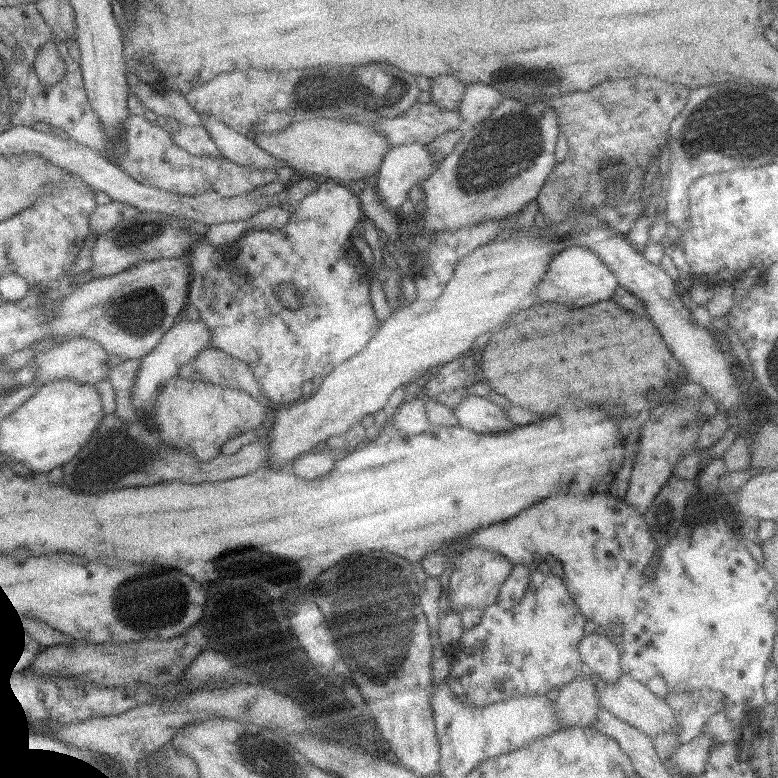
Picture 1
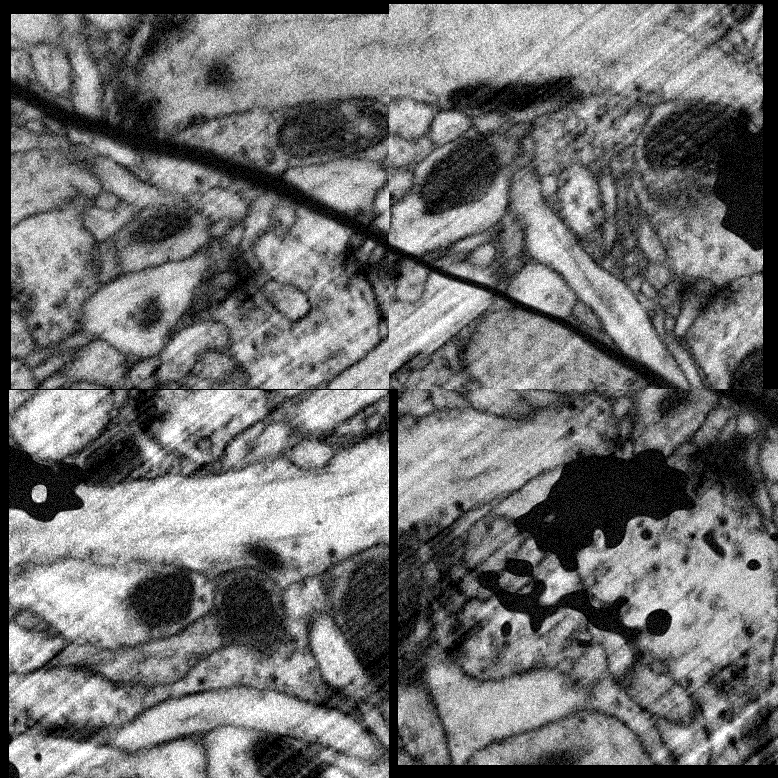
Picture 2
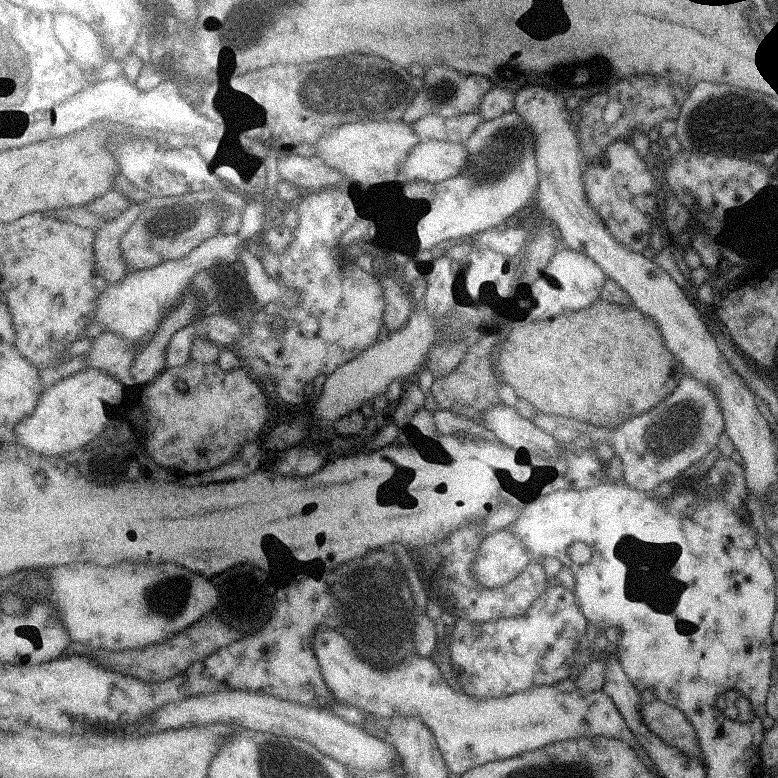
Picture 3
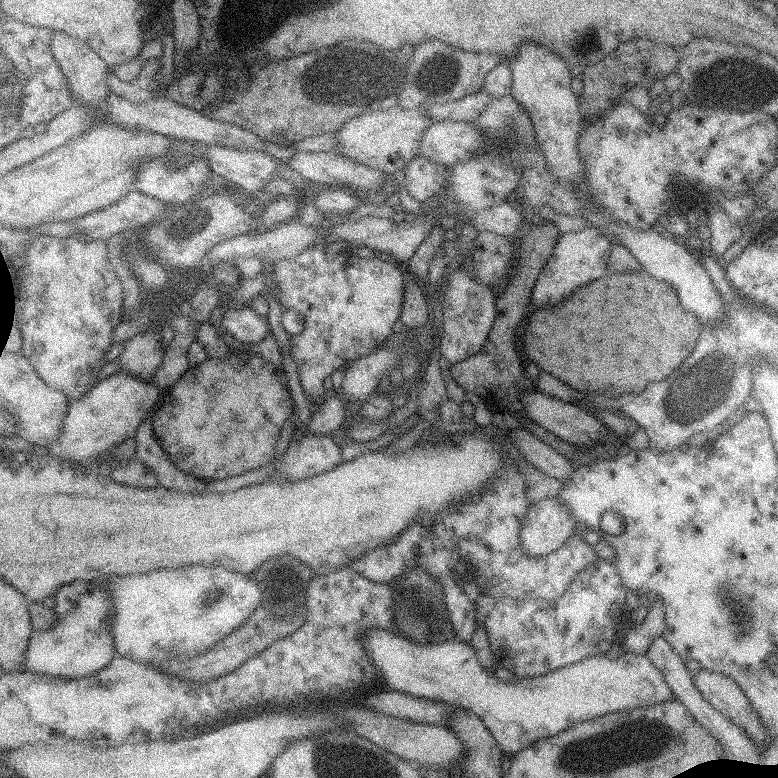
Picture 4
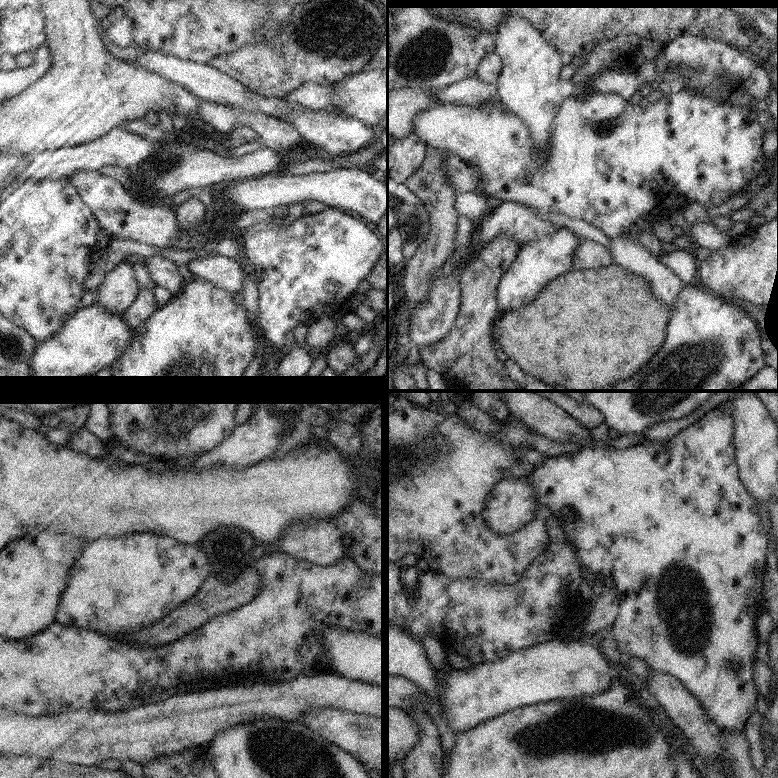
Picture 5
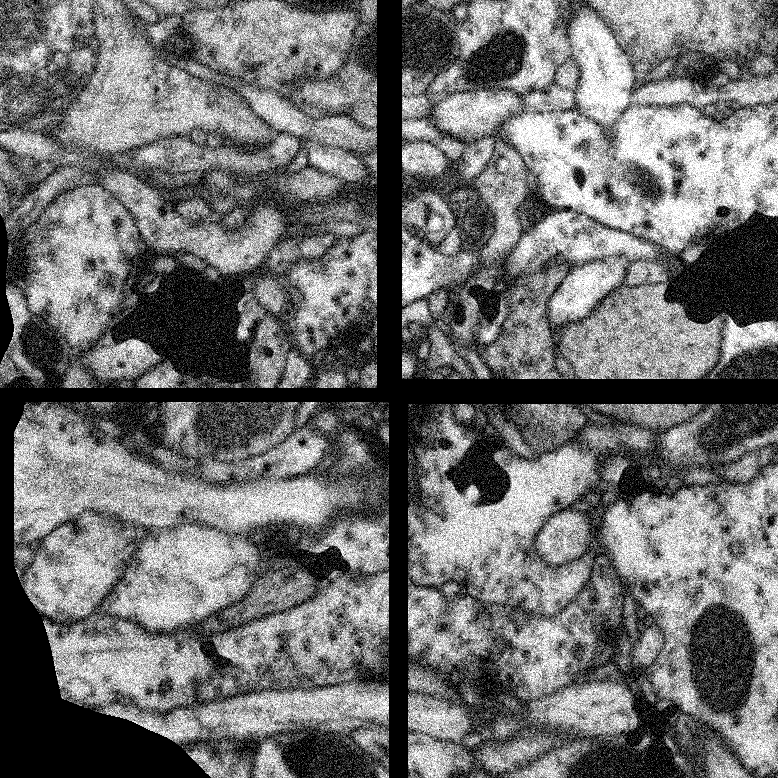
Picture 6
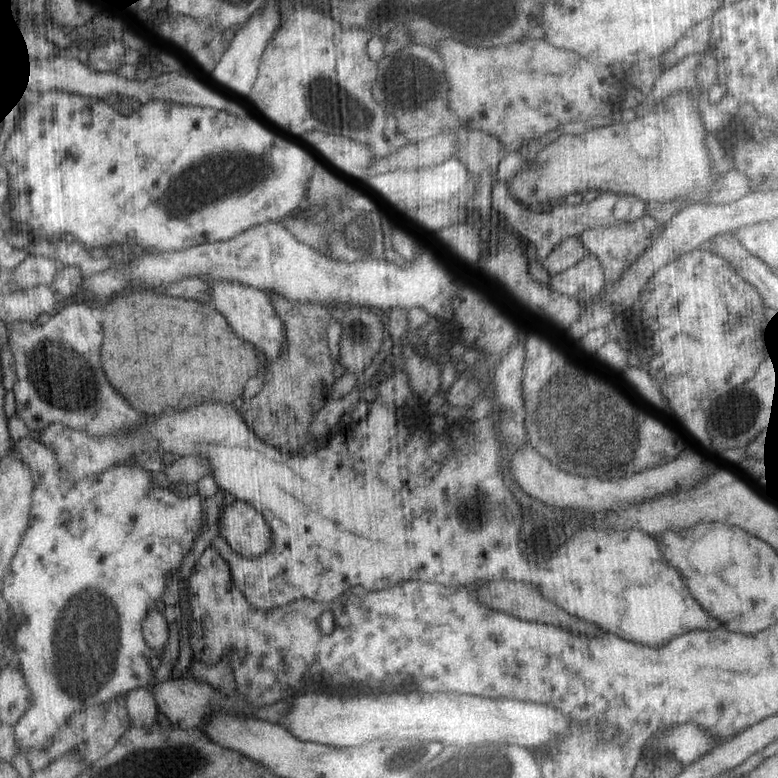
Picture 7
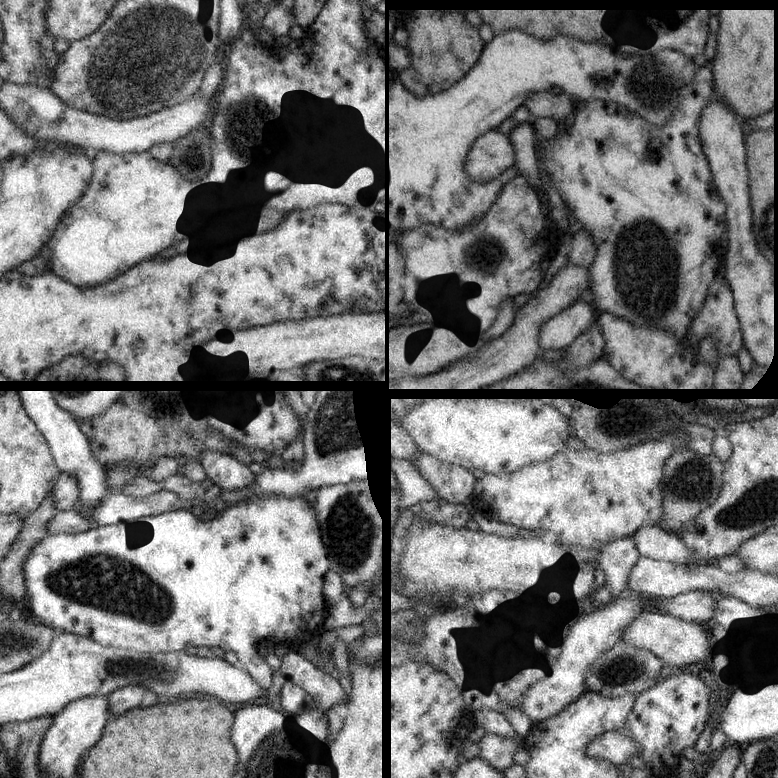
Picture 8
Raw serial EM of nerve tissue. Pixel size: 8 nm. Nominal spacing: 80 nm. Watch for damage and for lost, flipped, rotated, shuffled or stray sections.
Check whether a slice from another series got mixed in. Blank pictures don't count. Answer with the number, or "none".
none

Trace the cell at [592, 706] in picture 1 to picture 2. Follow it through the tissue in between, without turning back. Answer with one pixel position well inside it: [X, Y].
[592, 664]

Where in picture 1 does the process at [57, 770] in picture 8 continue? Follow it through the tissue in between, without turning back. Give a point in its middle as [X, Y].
[577, 277]

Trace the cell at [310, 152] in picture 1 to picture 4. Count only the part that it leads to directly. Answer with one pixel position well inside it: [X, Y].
[385, 140]

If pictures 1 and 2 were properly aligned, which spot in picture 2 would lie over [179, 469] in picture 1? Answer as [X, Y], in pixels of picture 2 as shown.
[183, 463]

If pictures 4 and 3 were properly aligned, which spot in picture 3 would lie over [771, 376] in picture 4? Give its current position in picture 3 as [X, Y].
[750, 418]

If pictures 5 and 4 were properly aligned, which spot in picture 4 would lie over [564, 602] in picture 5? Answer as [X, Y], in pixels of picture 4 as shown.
[615, 612]

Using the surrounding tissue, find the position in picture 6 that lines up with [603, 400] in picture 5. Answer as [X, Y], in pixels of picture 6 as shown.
[657, 444]

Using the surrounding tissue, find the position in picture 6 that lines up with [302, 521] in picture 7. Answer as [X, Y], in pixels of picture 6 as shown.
[513, 520]

